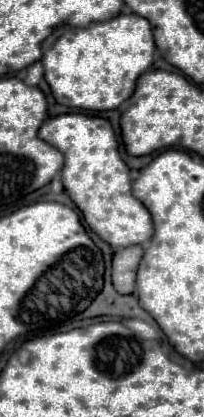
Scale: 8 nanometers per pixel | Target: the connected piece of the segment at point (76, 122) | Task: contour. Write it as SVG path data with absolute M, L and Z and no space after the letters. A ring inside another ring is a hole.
M81 112L61 114L43 122L43 126L39 128L39 138L63 152L63 186L69 198L81 210L89 228L101 240L105 240L113 248L149 242L149 234L153 236L151 216L147 208L131 194L129 168L117 152L113 128L105 118Z

